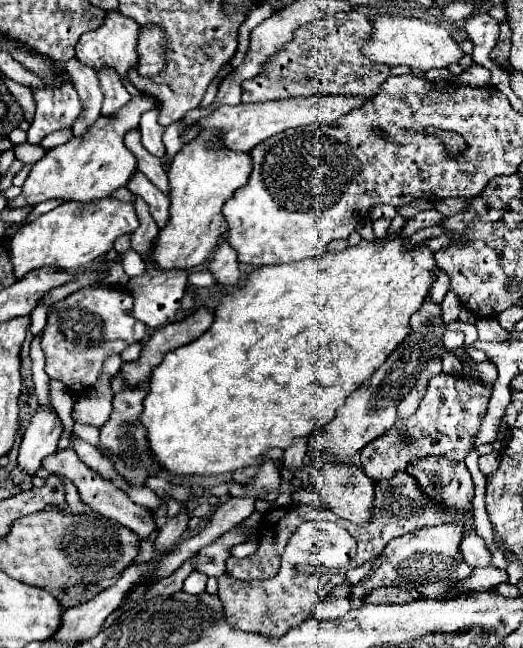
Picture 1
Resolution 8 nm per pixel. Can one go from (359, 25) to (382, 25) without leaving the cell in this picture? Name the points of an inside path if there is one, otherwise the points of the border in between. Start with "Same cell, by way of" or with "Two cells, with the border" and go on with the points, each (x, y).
Two cells, with the border (371, 17), (373, 32), (368, 41), (364, 42), (361, 51), (371, 61), (388, 65), (390, 68)

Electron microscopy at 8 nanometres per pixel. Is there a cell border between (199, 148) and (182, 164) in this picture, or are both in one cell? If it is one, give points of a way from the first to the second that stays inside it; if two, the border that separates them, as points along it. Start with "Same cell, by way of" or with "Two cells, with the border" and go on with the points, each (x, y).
Same cell, by way of (196, 163)

